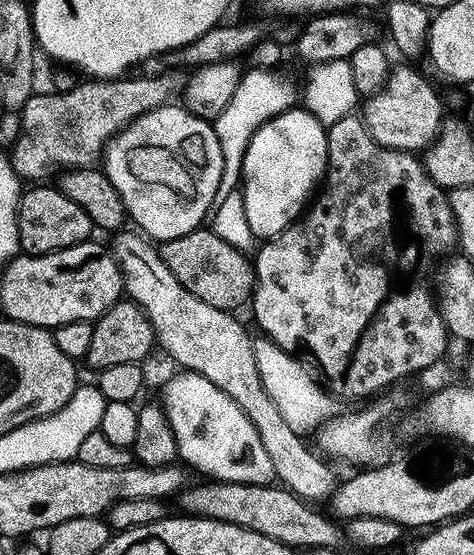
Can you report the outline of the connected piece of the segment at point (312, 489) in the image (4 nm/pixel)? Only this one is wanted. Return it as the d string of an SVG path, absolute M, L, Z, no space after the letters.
M117 232L112 235L111 249L113 259L121 269L121 280L128 301L135 303L145 313L153 325L153 337L156 345L161 346L178 362L178 367L186 371L202 374L211 384L215 384L255 424L263 440L263 449L271 459L271 468L277 473L276 481L293 494L320 503L320 498L328 499L335 489L333 470L320 453L314 452L304 442L300 433L291 430L283 420L282 413L276 408L274 400L264 390L253 356L253 342L245 335L245 330L236 322L228 311L215 308L199 296L187 292L179 280L171 273L171 268L163 264L160 249L148 237L140 233L125 234Z

